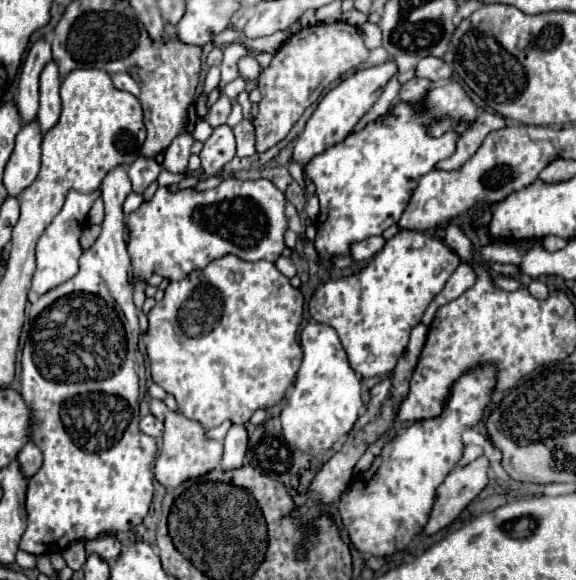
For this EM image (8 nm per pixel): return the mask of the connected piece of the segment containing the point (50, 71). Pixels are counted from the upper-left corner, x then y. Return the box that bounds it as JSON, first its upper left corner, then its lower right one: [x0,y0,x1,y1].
[38,60,60,130]

